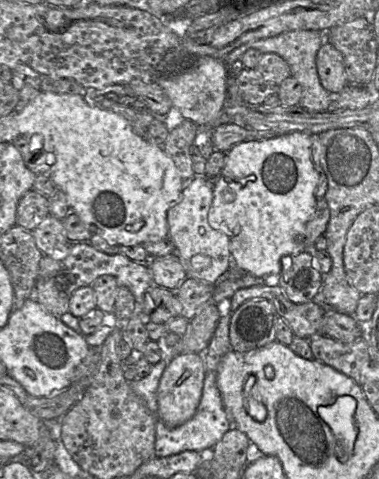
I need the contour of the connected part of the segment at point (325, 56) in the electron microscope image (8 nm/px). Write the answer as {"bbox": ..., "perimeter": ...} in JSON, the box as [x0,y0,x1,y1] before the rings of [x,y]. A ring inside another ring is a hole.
{"bbox":[316,42,348,95],"perimeter":[[[324,42],[316,54],[316,69],[322,87],[332,95],[348,84],[343,56],[329,42]]]}

